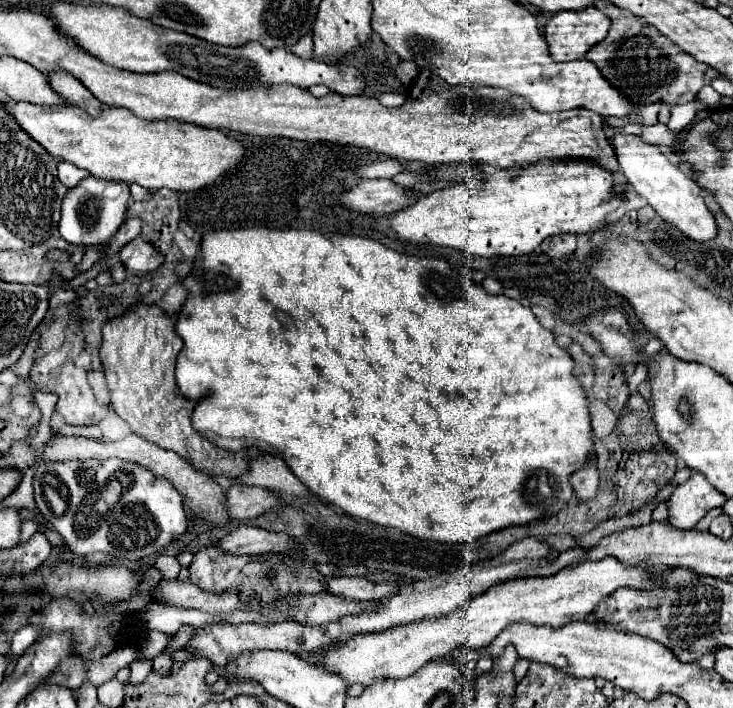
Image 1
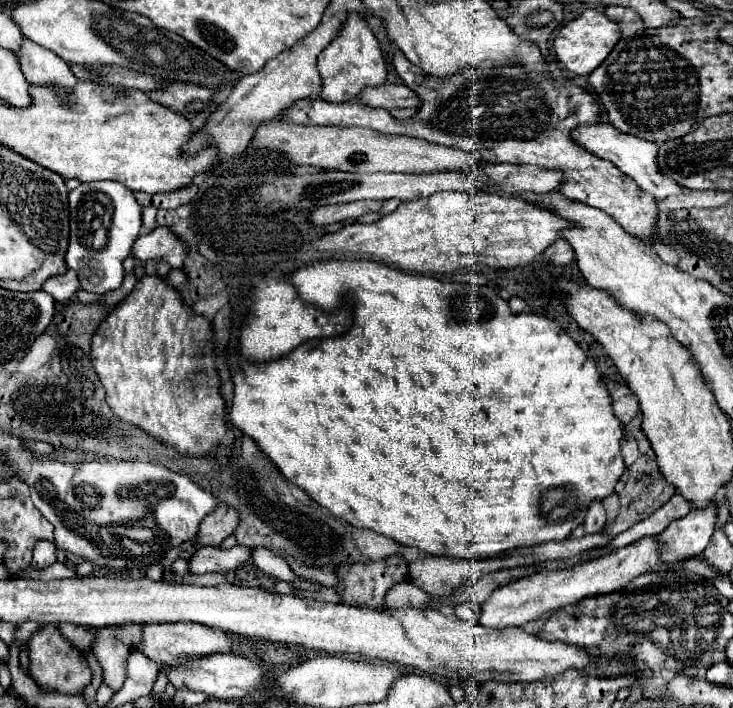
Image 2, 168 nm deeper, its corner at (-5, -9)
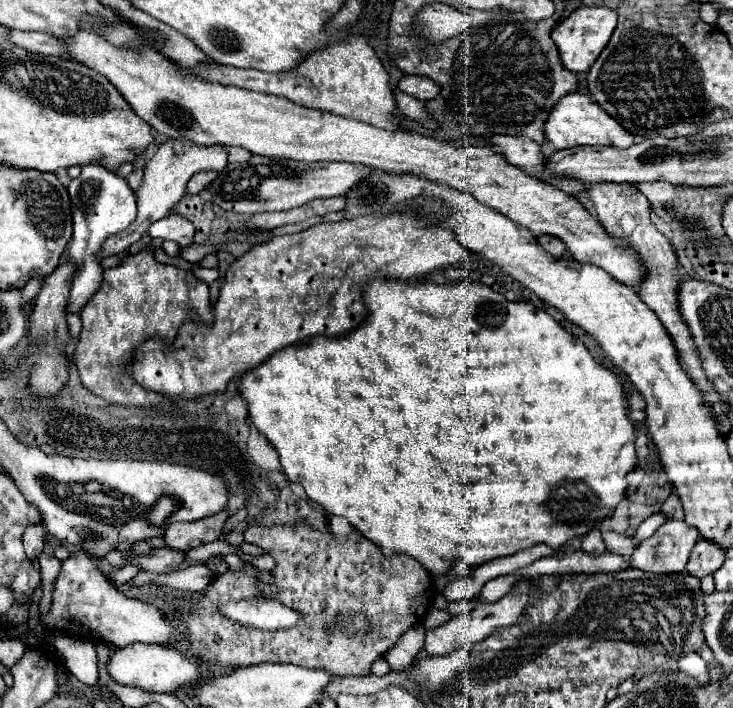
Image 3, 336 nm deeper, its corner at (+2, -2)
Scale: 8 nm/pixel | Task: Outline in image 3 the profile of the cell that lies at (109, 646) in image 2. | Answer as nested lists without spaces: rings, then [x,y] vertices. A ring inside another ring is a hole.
[[[57,636],[47,640],[57,656],[61,658],[61,664],[71,672],[77,680],[91,686],[97,680],[97,654],[95,646],[89,640],[77,640],[69,636]]]

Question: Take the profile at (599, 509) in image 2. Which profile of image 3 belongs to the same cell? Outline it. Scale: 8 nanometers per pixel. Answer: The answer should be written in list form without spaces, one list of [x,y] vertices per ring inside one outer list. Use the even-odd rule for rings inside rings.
[[[591,530],[589,534],[583,536],[583,552],[587,554],[593,554],[593,556],[599,556],[599,554],[605,554],[605,544],[601,540],[601,534],[599,530]]]

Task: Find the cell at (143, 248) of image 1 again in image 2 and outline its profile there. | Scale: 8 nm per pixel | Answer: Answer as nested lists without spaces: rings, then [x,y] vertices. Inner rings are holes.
[[[156,227],[148,235],[136,239],[132,247],[132,257],[136,261],[162,261],[168,263],[172,269],[182,269],[186,247],[166,227]]]

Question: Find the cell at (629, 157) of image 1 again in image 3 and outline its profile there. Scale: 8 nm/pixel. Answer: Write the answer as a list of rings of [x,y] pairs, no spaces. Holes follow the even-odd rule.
[[[573,92],[565,96],[565,100],[557,102],[549,120],[545,120],[545,138],[555,150],[575,148],[575,146],[611,146],[619,150],[627,150],[633,146],[633,134],[621,128],[589,94]]]

